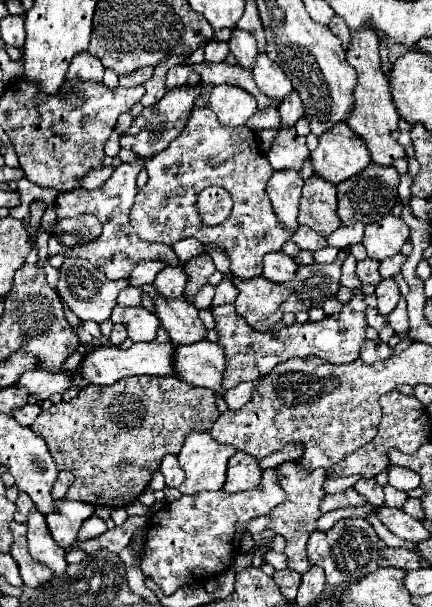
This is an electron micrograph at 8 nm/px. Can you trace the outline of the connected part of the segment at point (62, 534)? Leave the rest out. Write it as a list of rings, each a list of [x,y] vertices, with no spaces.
[[[57,500],[57,512],[47,514],[47,526],[51,530],[53,540],[69,548],[77,540],[77,532],[81,524],[95,512],[95,506],[81,504],[77,500]]]

